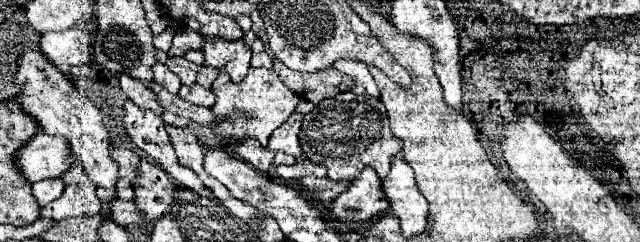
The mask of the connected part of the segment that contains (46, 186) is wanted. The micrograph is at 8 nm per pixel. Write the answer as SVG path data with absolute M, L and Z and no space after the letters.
M51 178L51 180L41 180L41 182L35 182L33 184L33 196L37 198L37 202L41 206L49 204L51 200L59 198L63 194L63 180L61 178Z

